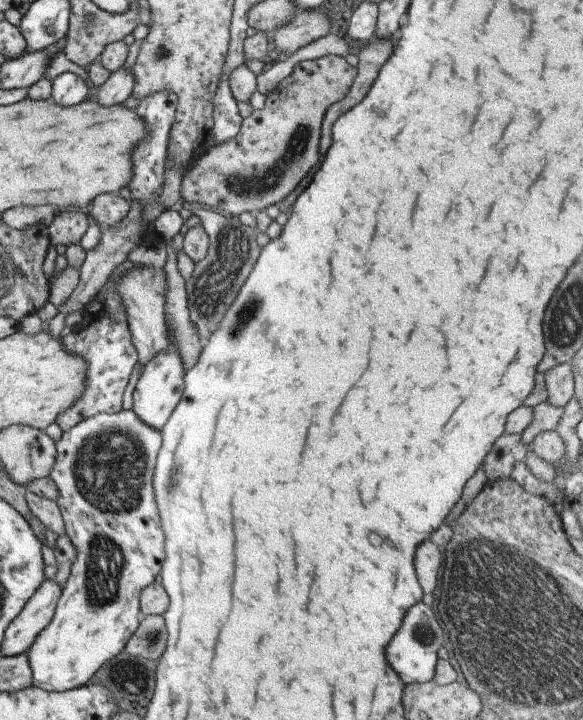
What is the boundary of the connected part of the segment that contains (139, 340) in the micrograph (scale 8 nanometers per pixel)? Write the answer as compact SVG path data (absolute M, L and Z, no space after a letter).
M133 265L130 272L126 272L118 282L116 290L122 298L126 318L128 318L128 328L132 344L138 351L140 370L158 354L164 352L166 346L170 344L168 330L166 330L164 307L166 304L166 294L168 294L168 278L164 268L152 265Z

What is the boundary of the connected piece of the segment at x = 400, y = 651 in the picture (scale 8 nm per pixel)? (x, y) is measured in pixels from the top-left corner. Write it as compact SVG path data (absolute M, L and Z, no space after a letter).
M422 602L414 604L414 608L410 608L410 612L406 612L406 616L402 620L402 626L398 628L398 632L390 640L390 648L386 648L386 658L404 684L432 681L435 666L439 660L436 653L438 648L444 644L445 638L446 630L442 630L434 612Z

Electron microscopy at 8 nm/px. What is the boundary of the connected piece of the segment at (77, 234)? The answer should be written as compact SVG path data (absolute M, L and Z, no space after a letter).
M68 208L56 213L48 225L50 244L52 246L70 246L79 244L90 226L91 217L87 211Z

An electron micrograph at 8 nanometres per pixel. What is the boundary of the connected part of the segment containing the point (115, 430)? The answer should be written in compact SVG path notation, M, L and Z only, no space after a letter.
M122 409L114 414L98 414L82 420L82 422L72 426L70 430L62 432L61 438L55 443L57 455L49 477L54 480L58 487L57 503L64 519L65 533L70 538L70 542L74 544L76 557L74 564L71 566L66 585L61 590L61 597L55 608L55 615L52 617L50 624L38 634L38 638L34 640L34 644L30 646L30 650L27 652L28 664L32 668L32 685L43 688L48 692L62 692L76 687L83 687L86 682L94 680L94 674L100 670L102 664L106 664L110 658L116 658L122 650L125 650L126 644L137 631L139 622L142 619L140 594L142 594L142 590L146 590L146 586L150 586L155 582L154 578L161 573L160 568L162 568L162 560L164 560L164 534L162 534L162 524L158 520L160 516L158 516L158 508L156 508L156 502L154 502L154 490L152 490L152 486L154 486L152 480L154 474L152 472L154 472L154 466L156 466L156 456L158 456L158 452L162 448L162 430L150 428L148 424L144 424L134 410Z

